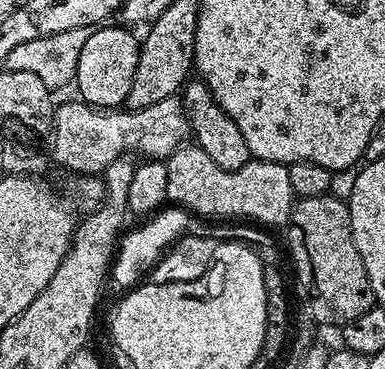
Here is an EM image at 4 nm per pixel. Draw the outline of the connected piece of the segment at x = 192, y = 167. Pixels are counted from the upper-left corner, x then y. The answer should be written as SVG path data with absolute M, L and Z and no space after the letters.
M185 145L169 155L166 169L166 193L178 208L196 217L217 215L220 219L253 219L268 227L283 228L289 222L294 196L290 189L290 173L283 163L253 159L242 169L218 169L201 147Z

